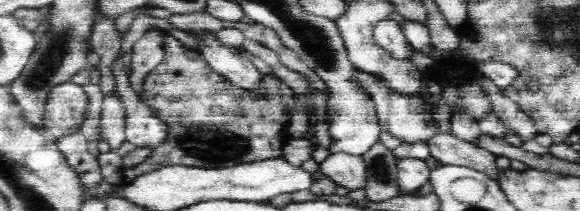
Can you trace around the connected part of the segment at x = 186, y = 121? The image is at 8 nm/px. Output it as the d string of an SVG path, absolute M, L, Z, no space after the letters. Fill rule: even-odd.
M152 27L148 29L144 35L151 34L152 32L158 32L160 36L160 42L162 42L162 61L154 67L152 71L146 76L146 79L143 79L142 85L140 85L139 99L140 102L151 111L155 117L164 121L165 124L165 133L166 139L164 139L159 145L156 145L154 148L150 148L149 157L136 167L124 168L123 173L125 175L126 182L130 182L132 179L135 179L137 176L143 175L144 173L158 170L159 168L170 166L170 165L188 165L193 167L204 167L204 168L220 168L220 167L233 167L239 164L248 164L253 163L259 160L264 159L276 159L281 158L282 152L284 151L284 146L287 145L290 135L286 132L286 129L290 128L291 116L288 115L288 109L286 105L282 103L282 91L280 91L280 85L282 81L279 77L272 74L261 74L258 83L253 87L240 87L236 85L233 81L230 81L228 78L224 77L220 73L216 73L199 55L198 51L194 47L186 46L185 43L176 39L173 35L167 34L163 29L157 27Z

